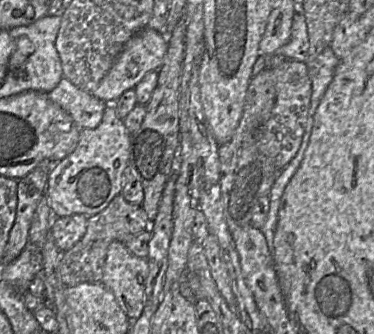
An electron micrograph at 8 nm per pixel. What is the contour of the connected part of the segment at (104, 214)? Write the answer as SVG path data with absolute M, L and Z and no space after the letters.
M122 194L115 196L103 211L88 217L84 236L71 249L61 252L59 275L62 283L71 287L80 283L101 282L109 245L113 241L125 242L149 229L150 223L142 206L129 203Z

